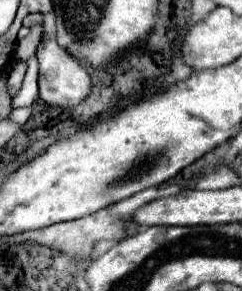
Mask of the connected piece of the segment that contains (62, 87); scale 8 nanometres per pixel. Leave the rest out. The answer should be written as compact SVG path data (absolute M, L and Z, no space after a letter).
M53 37L43 39L37 49L39 59L39 97L49 107L61 107L61 109L73 109L91 93L91 75L85 71L85 67L79 65L77 59L73 59L65 49L61 49Z

